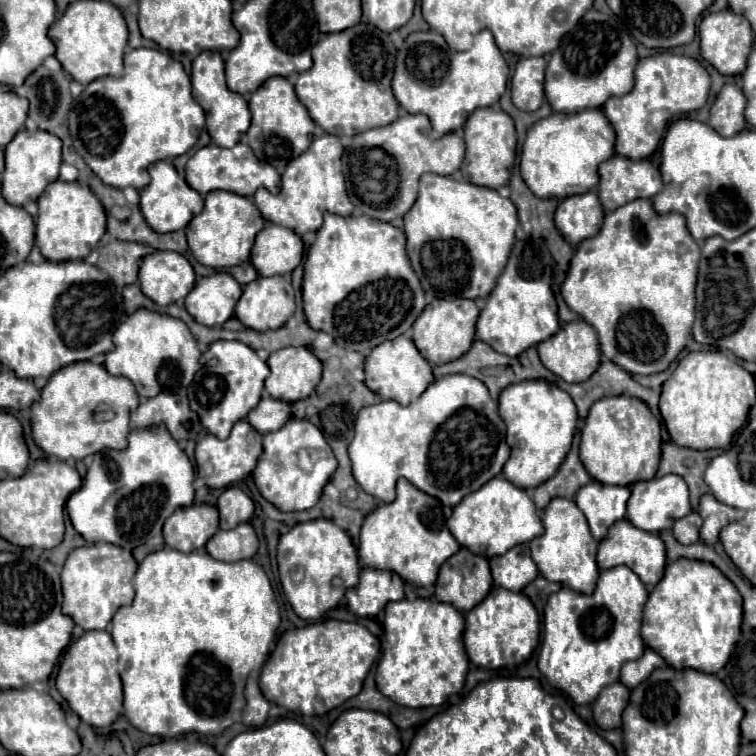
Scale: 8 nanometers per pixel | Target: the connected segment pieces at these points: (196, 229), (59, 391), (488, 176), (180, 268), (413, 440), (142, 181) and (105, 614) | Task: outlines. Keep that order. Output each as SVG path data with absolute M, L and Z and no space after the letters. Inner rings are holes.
M214 190L206 196L202 214L194 216L194 220L186 226L186 238L194 258L200 264L210 268L230 268L250 258L254 238L262 228L264 218L250 198L224 190Z
M90 360L68 364L50 376L40 392L40 400L32 404L32 438L40 450L58 460L82 460L104 448L122 450L130 432L130 412L138 408L138 394L130 380L122 376L110 376L104 366ZM108 406L114 408L114 418L102 420L96 410Z
M476 108L466 124L464 124L464 140L466 140L466 158L462 164L464 180L476 186L500 188L510 180L510 172L516 160L516 128L514 120L500 108Z
M156 250L144 256L140 264L140 288L160 306L182 300L194 286L194 270L190 262L170 250Z
M448 374L436 378L430 388L408 406L400 406L396 400L381 398L381 401L360 410L354 426L354 440L348 446L356 482L378 500L392 502L396 482L404 476L418 490L440 498L442 504L456 506L466 494L476 492L502 472L502 466L510 456L510 446L506 444L506 428L498 414L498 404L490 398L482 380L468 374Z
M136 48L136 50L130 50L126 56L124 56L124 74L118 76L118 78L98 78L94 82L90 82L84 92L76 98L76 104L74 104L74 110L78 114L78 138L76 138L76 150L80 152L80 156L86 160L86 164L94 170L94 174L108 186L114 186L114 188L126 188L126 186L132 186L136 190L142 190L148 182L150 182L150 176L148 176L148 166L152 162L158 162L158 160L164 160L164 158L176 158L180 154L186 154L198 140L198 134L200 130L204 128L204 112L200 108L200 104L192 98L191 92L191 80L190 76L184 72L182 64L178 60L174 60L168 52L162 52L162 50L154 50L154 48Z
M92 544L72 550L60 572L64 594L62 612L72 616L72 620L84 630L104 630L114 612L134 600L134 588L130 580L134 578L136 568L138 564L132 552L114 544Z

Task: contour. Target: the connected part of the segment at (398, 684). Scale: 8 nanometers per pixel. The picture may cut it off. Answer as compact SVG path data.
M398 600L386 606L382 658L376 668L378 690L396 704L408 708L440 706L450 694L464 688L468 656L462 644L464 616L438 600Z

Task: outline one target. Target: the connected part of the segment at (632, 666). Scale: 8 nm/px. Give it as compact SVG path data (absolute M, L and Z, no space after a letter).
M646 648L644 650L644 656L638 658L638 660L632 660L632 662L626 662L622 666L622 672L620 672L620 682L628 688L636 688L642 680L646 680L656 668L662 668L664 666L664 660L662 656L658 656L654 650Z

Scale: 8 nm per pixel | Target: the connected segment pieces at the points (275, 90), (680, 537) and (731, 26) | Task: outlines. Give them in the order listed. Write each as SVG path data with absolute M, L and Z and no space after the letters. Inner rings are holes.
M274 76L274 78L266 80L252 94L250 112L252 112L252 124L246 132L246 142L254 150L258 160L264 160L264 162L276 166L278 170L282 170L286 166L286 162L298 158L310 146L314 122L308 116L302 102L296 98L294 86L286 78ZM276 162L280 162L280 164L276 164Z
M692 512L682 520L676 520L672 532L680 544L696 544L700 540L700 526L702 526L700 514Z
M730 10L712 12L704 16L698 28L700 34L700 54L706 62L710 62L720 74L742 74L746 68L746 56L752 48L752 28L744 16L738 16Z

